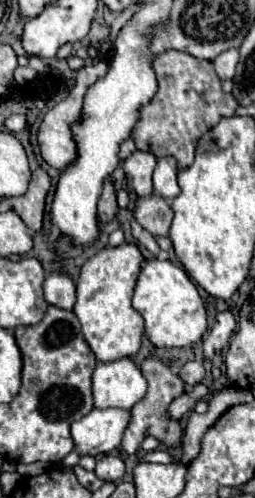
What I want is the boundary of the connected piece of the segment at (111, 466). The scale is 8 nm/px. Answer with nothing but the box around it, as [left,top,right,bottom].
[96,454,124,480]

